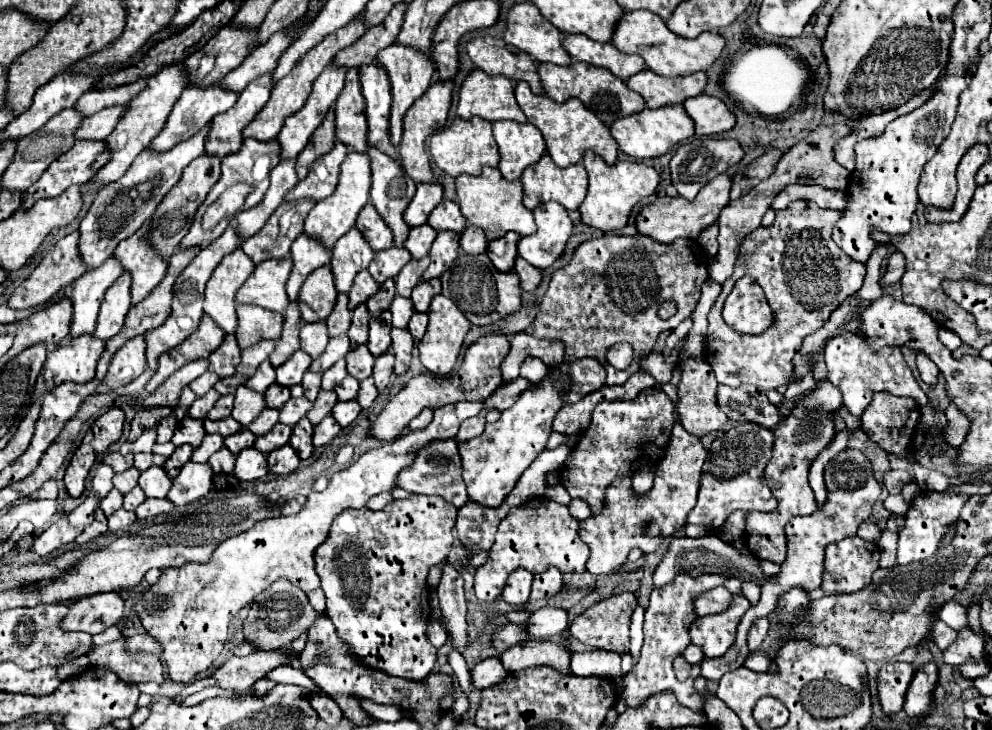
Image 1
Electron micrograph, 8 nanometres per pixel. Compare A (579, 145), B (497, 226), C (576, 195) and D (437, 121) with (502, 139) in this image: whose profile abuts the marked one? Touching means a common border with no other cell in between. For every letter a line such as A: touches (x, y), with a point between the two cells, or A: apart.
A: touches (541, 133)
B: touches (505, 177)
C: touches (532, 164)
D: apart

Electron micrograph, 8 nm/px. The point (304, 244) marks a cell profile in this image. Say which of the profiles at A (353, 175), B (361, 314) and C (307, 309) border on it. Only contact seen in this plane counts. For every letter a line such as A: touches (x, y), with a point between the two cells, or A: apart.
A: touches (317, 240)
B: apart
C: touches (307, 277)

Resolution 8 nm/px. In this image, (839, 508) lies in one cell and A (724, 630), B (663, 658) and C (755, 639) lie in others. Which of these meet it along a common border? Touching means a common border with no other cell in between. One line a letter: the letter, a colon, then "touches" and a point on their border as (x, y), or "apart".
A: touches (734, 638)
B: touches (699, 666)
C: touches (749, 629)

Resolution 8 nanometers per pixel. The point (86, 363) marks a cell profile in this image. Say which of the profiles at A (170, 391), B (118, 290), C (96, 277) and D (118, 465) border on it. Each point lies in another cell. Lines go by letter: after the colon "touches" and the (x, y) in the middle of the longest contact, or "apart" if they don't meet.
A: apart
B: touches (98, 338)
C: touches (78, 336)
D: apart

